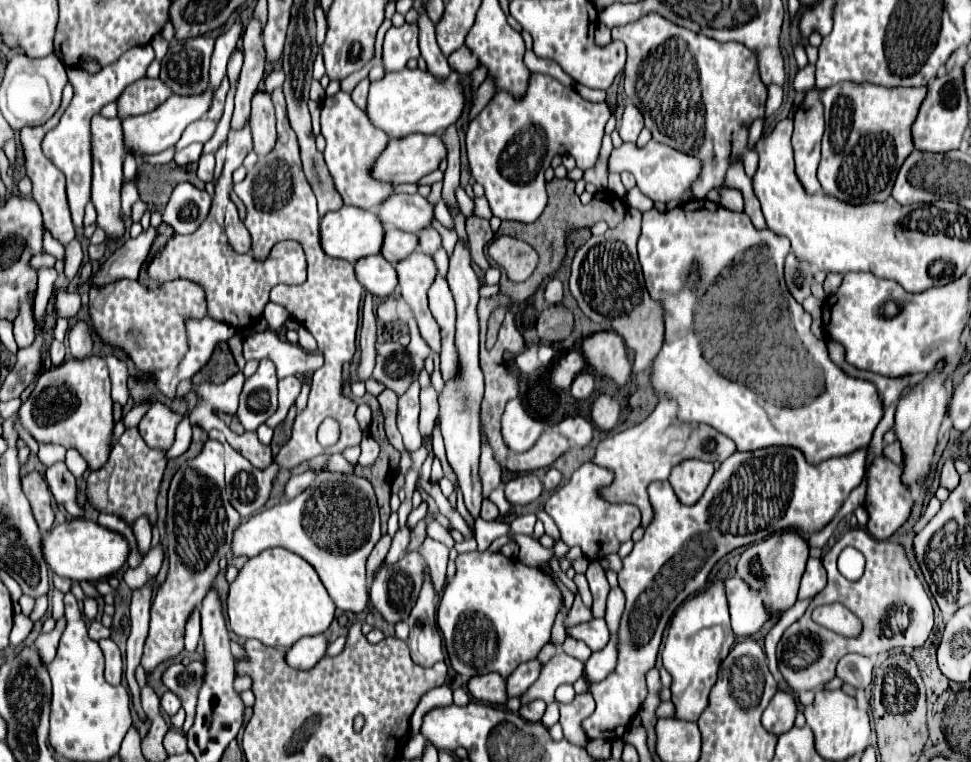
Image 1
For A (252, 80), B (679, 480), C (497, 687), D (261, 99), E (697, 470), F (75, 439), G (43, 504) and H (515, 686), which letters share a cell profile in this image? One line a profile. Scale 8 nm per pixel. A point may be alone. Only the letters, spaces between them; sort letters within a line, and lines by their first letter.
A
B E
C
D
F
G
H

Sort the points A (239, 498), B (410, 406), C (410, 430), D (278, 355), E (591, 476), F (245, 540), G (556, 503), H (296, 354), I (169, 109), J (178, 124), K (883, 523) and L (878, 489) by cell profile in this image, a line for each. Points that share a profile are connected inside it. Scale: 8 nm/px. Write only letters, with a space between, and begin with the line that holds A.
A
B C
D H
E G
F
I J
K L

